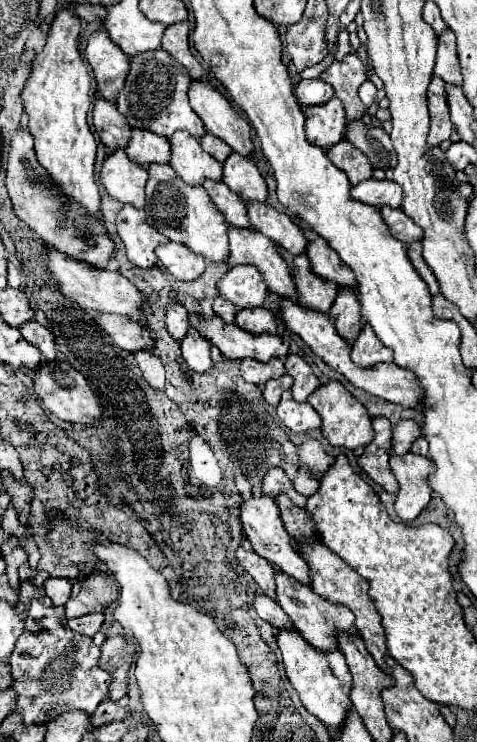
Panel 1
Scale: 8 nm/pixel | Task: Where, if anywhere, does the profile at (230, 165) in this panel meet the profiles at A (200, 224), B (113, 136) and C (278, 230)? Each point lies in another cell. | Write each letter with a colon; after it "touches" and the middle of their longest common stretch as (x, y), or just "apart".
A: apart
B: apart
C: touches (257, 201)

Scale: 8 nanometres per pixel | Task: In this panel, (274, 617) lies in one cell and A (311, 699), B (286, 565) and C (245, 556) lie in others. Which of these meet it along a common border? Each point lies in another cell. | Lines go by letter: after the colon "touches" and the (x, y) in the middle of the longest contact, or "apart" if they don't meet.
A: touches (284, 627)
B: apart
C: touches (266, 595)

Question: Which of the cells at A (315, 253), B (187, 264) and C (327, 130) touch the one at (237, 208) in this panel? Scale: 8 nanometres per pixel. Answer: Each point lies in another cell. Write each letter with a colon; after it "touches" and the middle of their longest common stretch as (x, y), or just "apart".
A: apart
B: apart
C: apart

